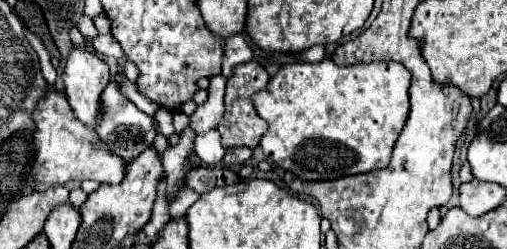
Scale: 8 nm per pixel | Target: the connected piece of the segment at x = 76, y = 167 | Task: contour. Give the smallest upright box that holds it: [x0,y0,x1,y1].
[22,88,126,194]

